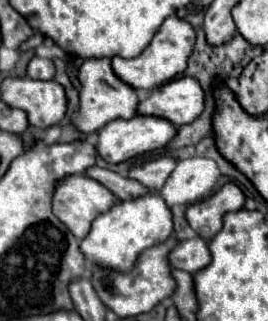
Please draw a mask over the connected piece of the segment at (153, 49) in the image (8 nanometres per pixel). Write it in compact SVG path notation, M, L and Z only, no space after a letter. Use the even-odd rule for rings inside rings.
M167 17L163 21L163 25L159 27L159 31L153 35L151 43L143 49L143 53L139 53L137 57L125 59L125 57L113 57L111 59L111 67L115 71L115 75L127 83L133 89L153 89L159 87L171 79L175 79L177 75L181 75L187 67L187 59L193 51L193 43L195 43L195 29L177 17Z

